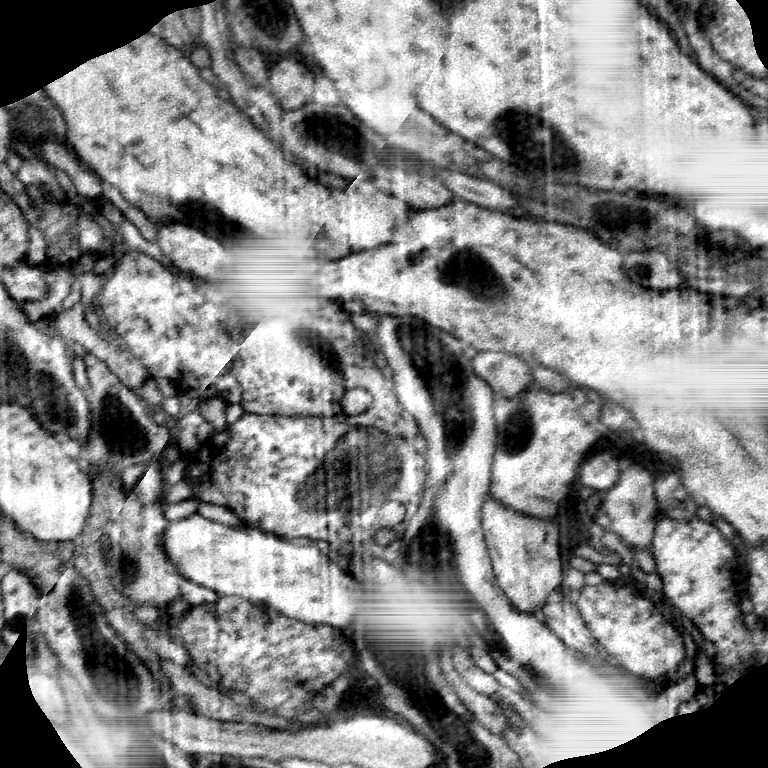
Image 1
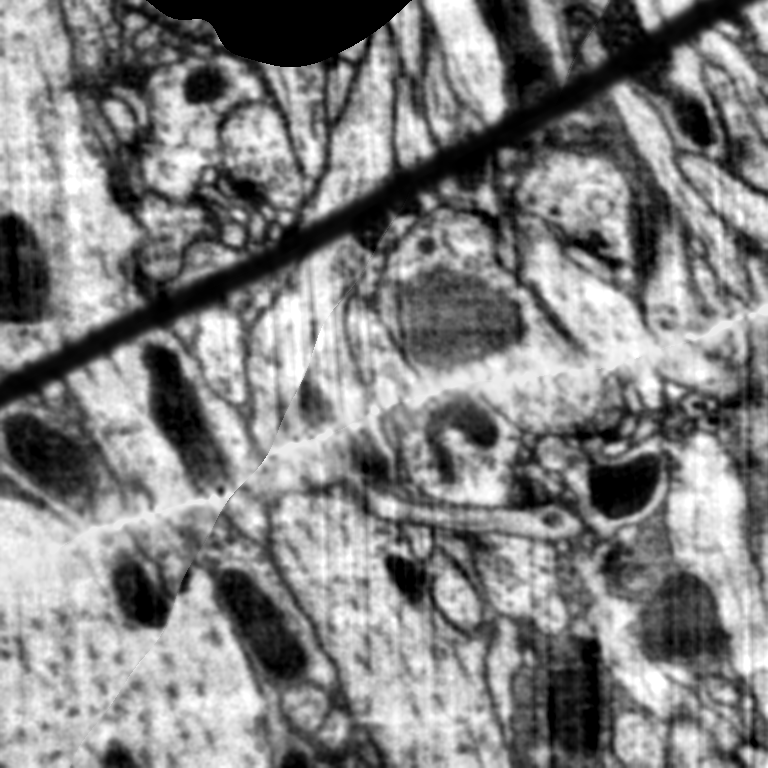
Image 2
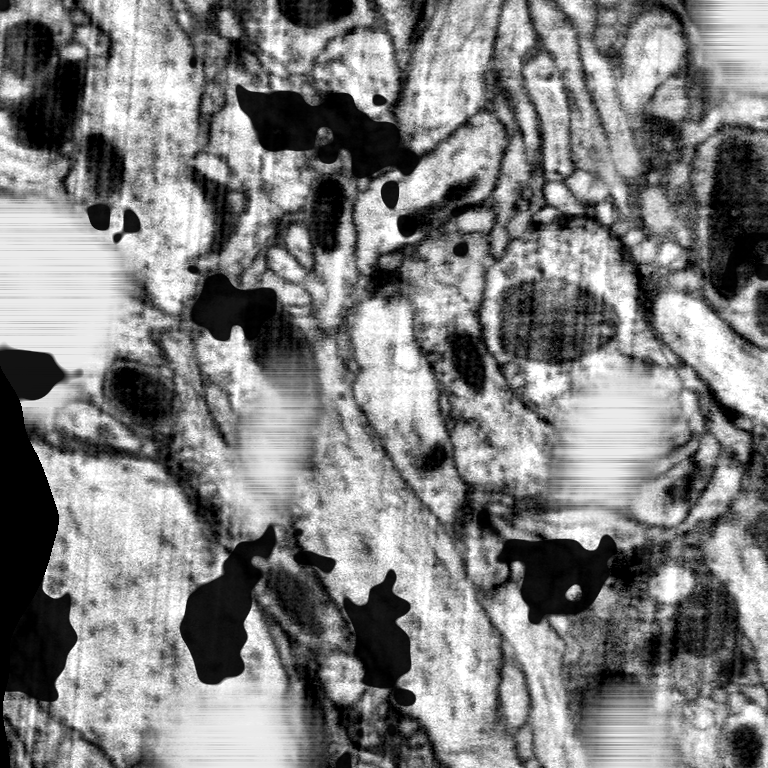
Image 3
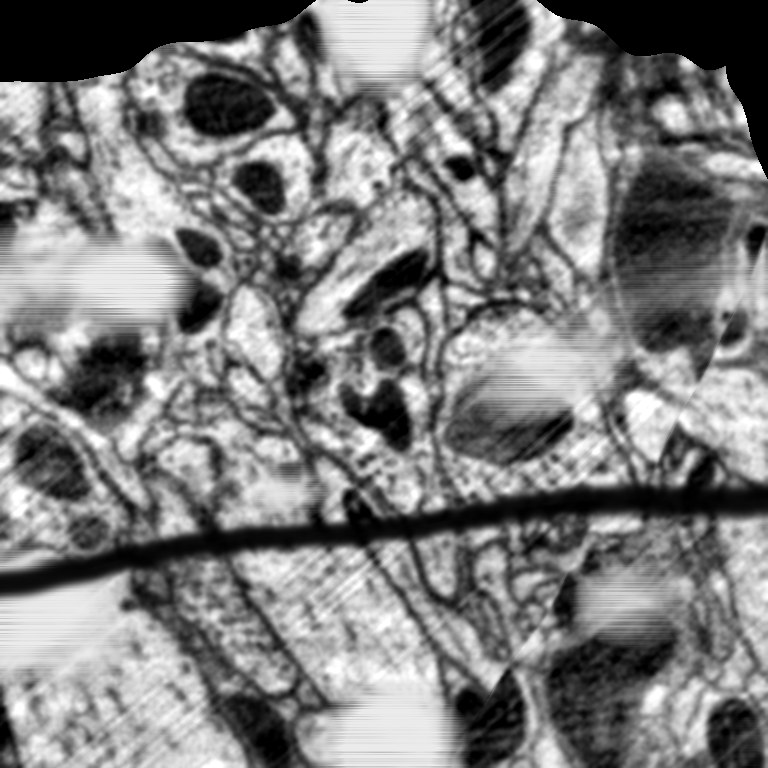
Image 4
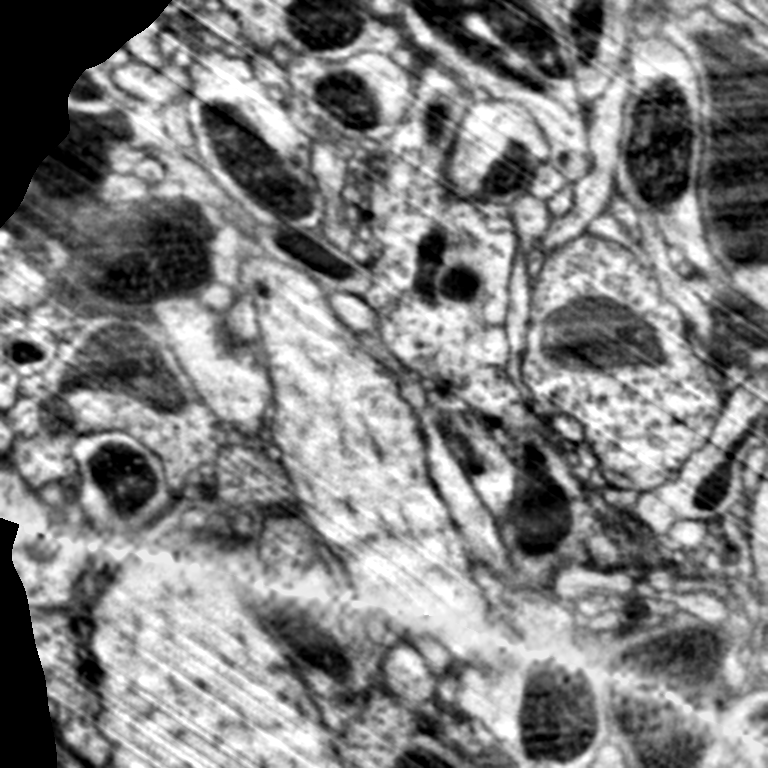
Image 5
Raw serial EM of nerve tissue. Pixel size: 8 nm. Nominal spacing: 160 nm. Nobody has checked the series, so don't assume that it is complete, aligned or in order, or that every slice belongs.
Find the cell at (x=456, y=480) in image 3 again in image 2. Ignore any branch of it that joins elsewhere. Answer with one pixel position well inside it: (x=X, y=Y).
(x=318, y=388)

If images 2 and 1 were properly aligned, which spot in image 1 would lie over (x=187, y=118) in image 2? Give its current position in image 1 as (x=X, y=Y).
(x=699, y=610)

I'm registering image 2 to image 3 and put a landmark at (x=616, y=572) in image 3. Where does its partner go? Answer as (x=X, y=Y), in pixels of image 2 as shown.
(x=578, y=571)

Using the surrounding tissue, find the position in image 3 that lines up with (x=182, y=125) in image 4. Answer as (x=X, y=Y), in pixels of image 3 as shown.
(x=274, y=16)

